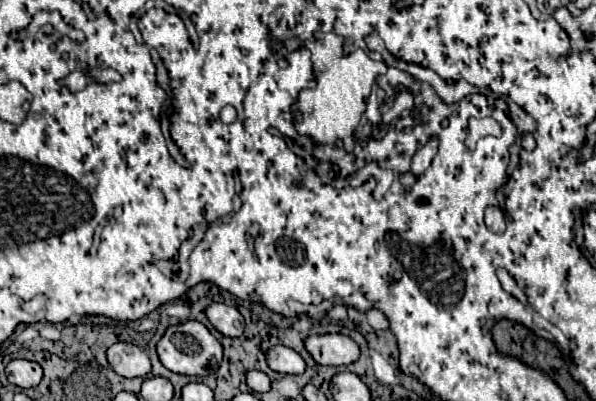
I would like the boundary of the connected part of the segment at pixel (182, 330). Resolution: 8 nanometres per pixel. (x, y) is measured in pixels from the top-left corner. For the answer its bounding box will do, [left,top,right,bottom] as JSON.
[157,320,223,376]

